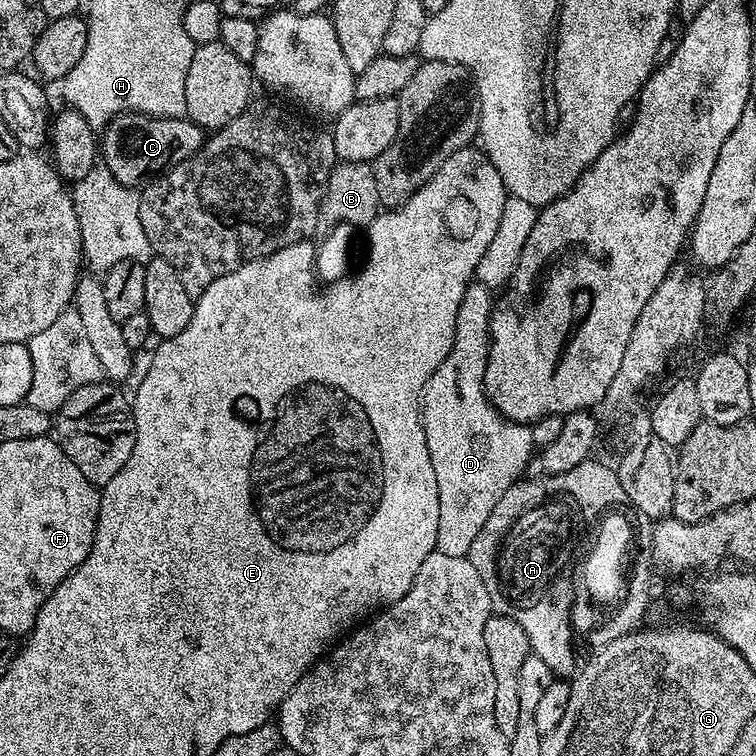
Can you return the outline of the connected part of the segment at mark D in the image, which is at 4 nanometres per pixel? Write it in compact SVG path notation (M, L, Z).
M475 282L469 284L462 302L458 306L458 322L456 323L456 345L452 353L436 370L434 384L438 387L452 388L456 384L456 392L423 393L420 406L420 417L426 434L426 446L430 450L430 466L434 466L434 478L438 478L438 538L436 551L450 554L450 558L467 556L470 546L474 546L474 538L478 538L478 530L486 526L486 518L497 505L499 498L506 490L517 483L519 476L529 471L534 459L532 430L529 425L516 424L501 416L497 408L488 403L484 392L484 375L488 365L488 335L490 334L490 318L494 296L485 284Z

